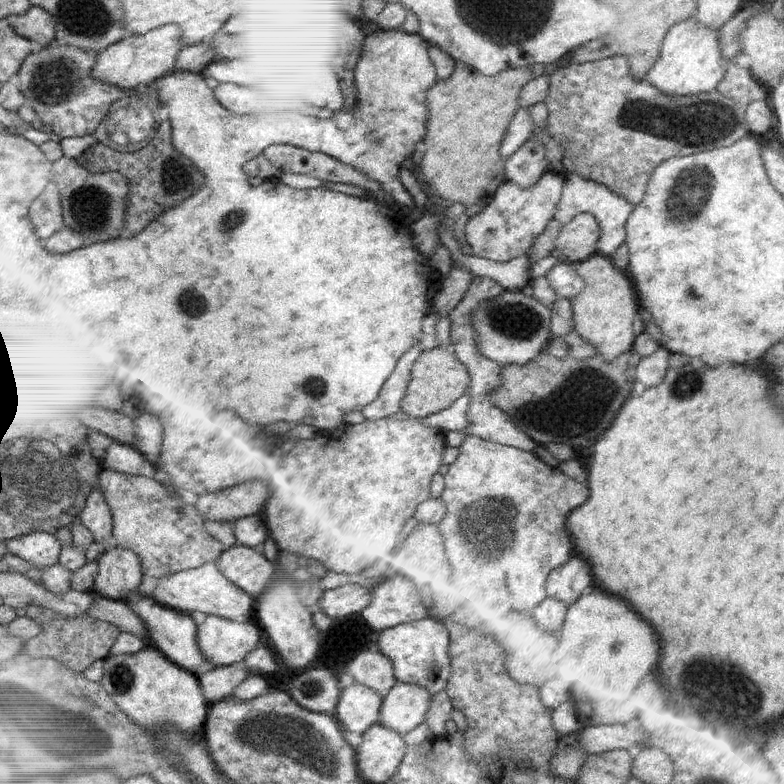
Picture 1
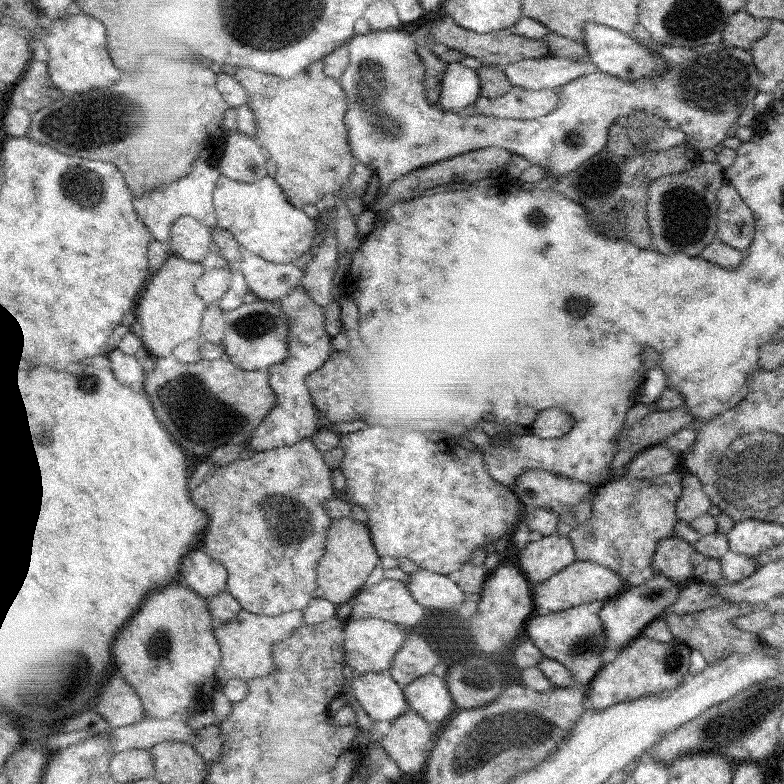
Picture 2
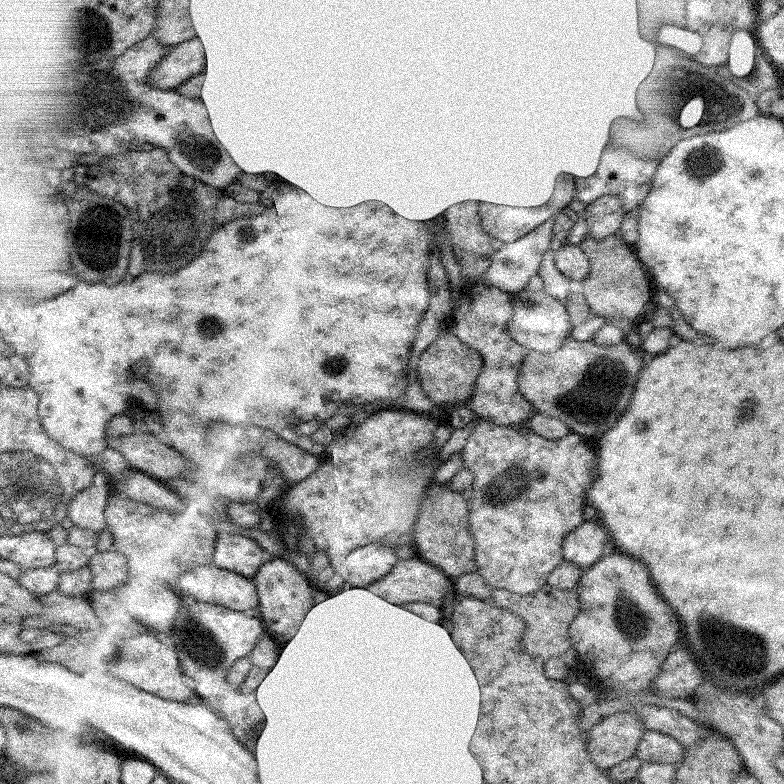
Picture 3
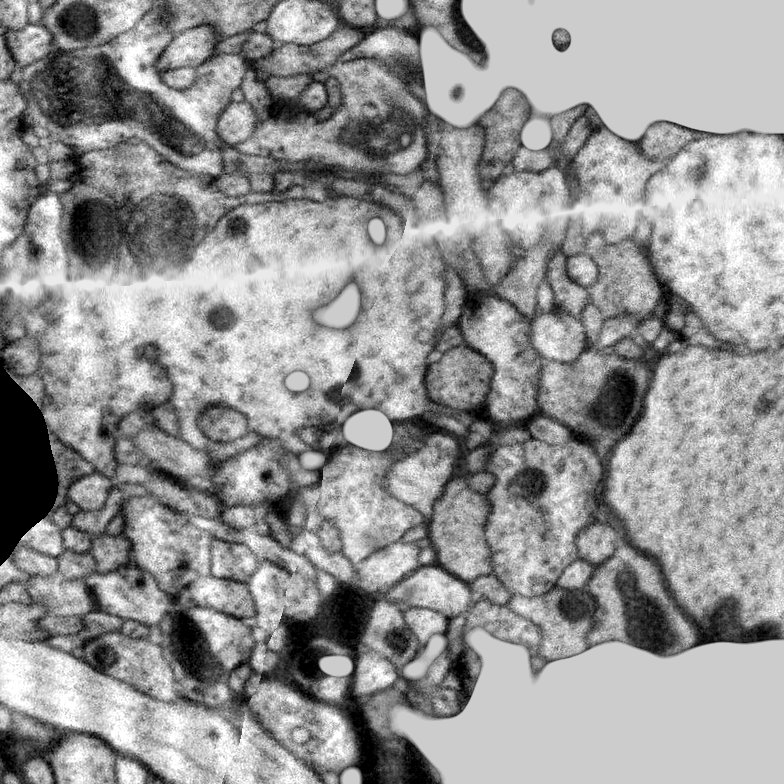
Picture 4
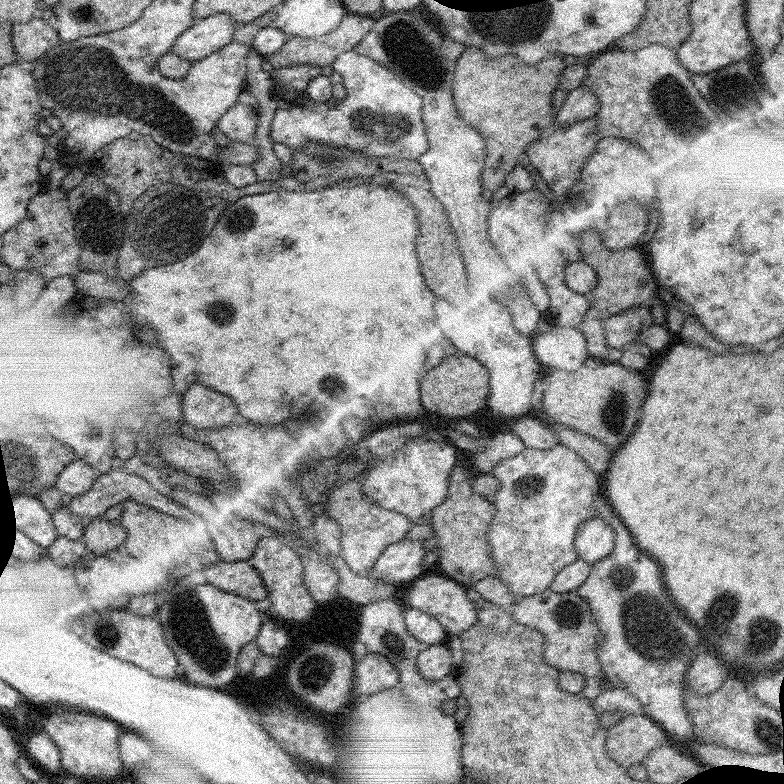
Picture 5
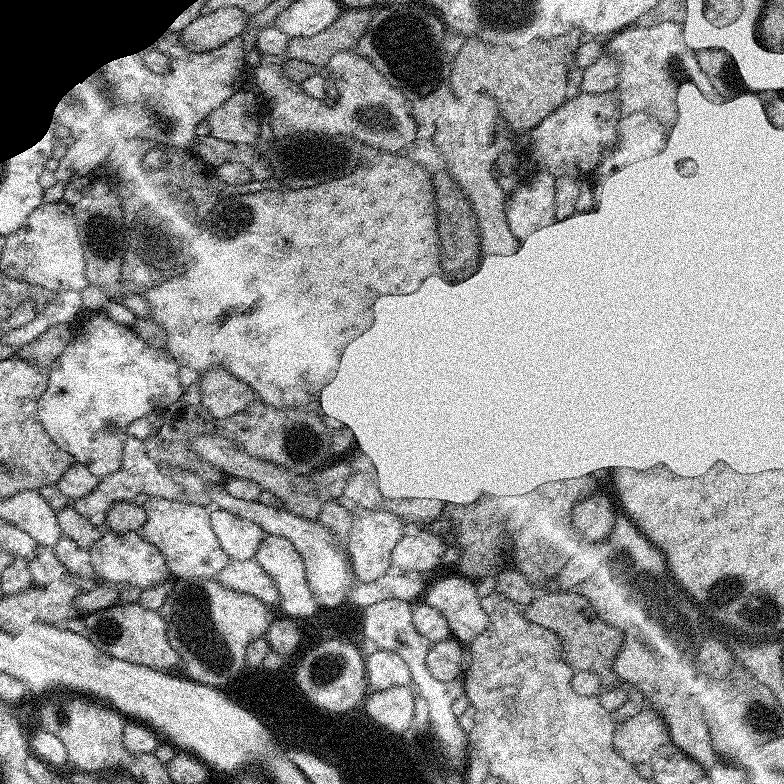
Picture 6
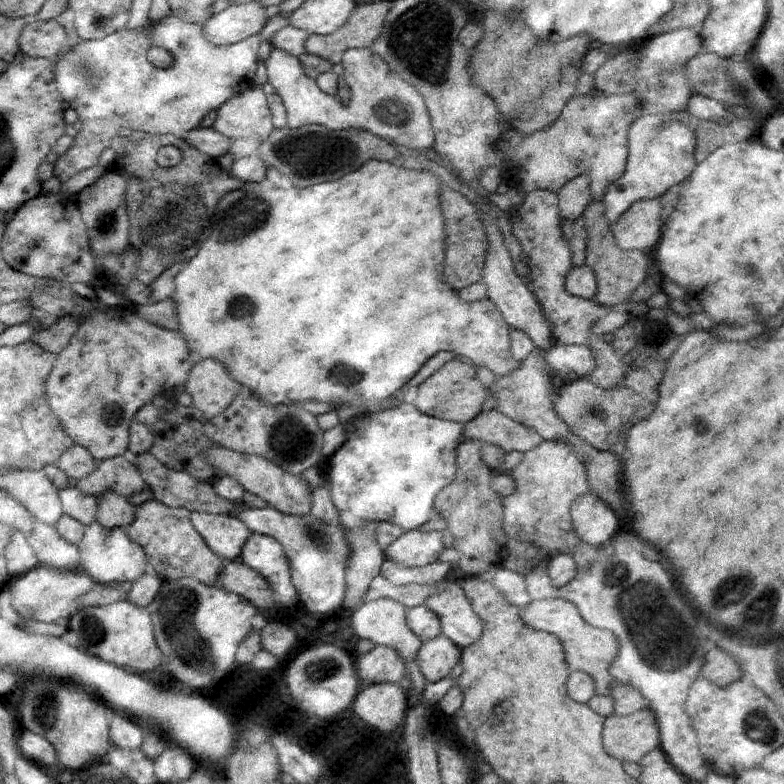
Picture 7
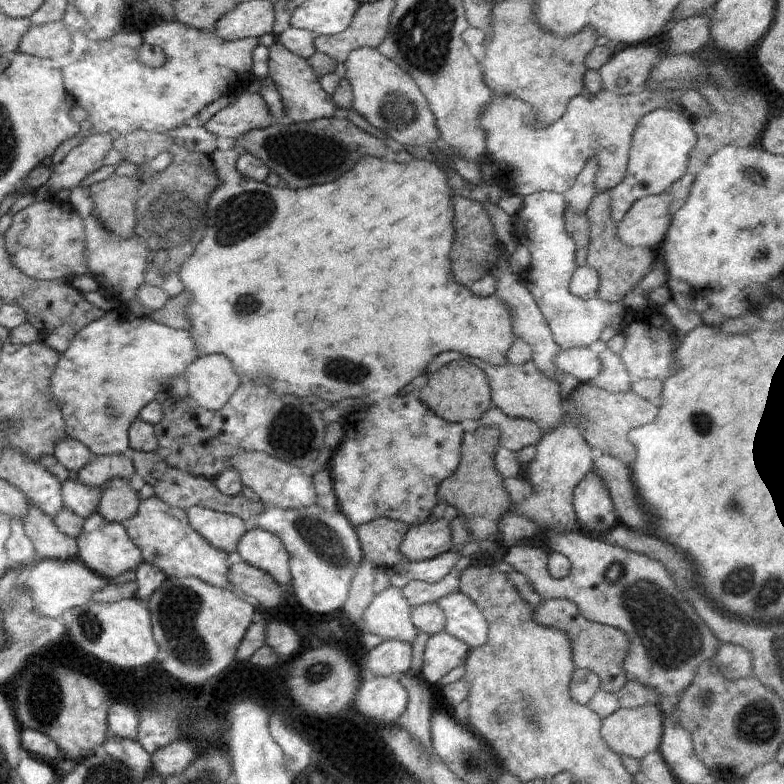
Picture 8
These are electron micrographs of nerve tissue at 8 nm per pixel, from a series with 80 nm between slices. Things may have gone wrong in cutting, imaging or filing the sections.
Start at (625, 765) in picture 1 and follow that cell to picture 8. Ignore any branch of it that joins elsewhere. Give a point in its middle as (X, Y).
(633, 733)

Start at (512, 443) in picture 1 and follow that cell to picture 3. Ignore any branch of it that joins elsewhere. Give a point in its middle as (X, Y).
(480, 322)

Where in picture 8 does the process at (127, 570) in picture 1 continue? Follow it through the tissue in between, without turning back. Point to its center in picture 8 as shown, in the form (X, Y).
(119, 501)

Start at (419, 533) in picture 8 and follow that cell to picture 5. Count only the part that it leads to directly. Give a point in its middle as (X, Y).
(404, 561)

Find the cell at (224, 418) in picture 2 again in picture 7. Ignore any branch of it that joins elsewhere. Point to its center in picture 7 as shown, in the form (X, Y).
(600, 417)

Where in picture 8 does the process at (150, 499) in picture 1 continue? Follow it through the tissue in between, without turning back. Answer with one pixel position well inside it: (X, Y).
(163, 532)

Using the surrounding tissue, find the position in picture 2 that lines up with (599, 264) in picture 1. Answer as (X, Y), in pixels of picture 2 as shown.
(178, 268)

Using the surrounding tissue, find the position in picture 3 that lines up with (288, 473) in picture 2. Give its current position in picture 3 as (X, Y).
(497, 453)

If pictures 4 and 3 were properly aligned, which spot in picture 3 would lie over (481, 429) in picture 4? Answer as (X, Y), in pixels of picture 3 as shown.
(472, 421)

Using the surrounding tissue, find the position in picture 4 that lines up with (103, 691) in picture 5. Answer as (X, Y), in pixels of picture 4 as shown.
(99, 708)

